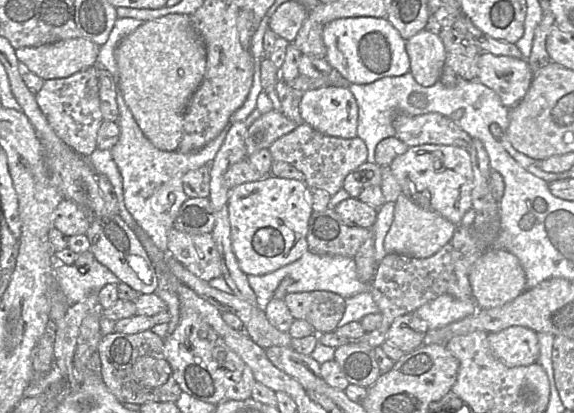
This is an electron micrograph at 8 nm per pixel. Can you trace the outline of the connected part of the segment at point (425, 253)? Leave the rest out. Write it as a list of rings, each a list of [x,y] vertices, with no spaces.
[[[402,192],[395,201],[394,218],[385,236],[384,248],[386,253],[427,258],[451,241],[455,229],[456,225],[450,220],[417,205]]]

